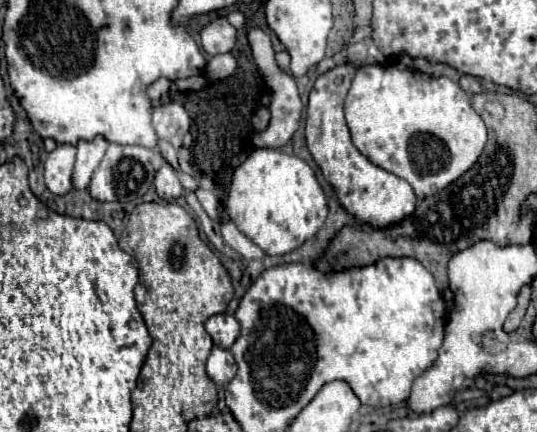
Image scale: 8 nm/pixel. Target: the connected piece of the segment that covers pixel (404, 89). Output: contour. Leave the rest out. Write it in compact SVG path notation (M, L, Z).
M363 65L359 67L355 79L353 79L353 85L347 93L347 99L345 99L345 119L347 119L347 125L349 125L349 131L351 131L351 139L355 143L355 147L371 161L375 163L377 167L405 179L415 195L419 197L427 197L427 195L435 195L439 191L443 191L449 183L453 183L455 179L459 179L477 159L479 155L483 153L483 147L487 143L487 127L483 123L483 119L477 115L477 111L473 109L471 105L471 97L459 87L459 83L447 79L447 77L431 77L431 75L425 75L421 71L415 71L415 69L397 69L397 67L389 67L389 65Z

